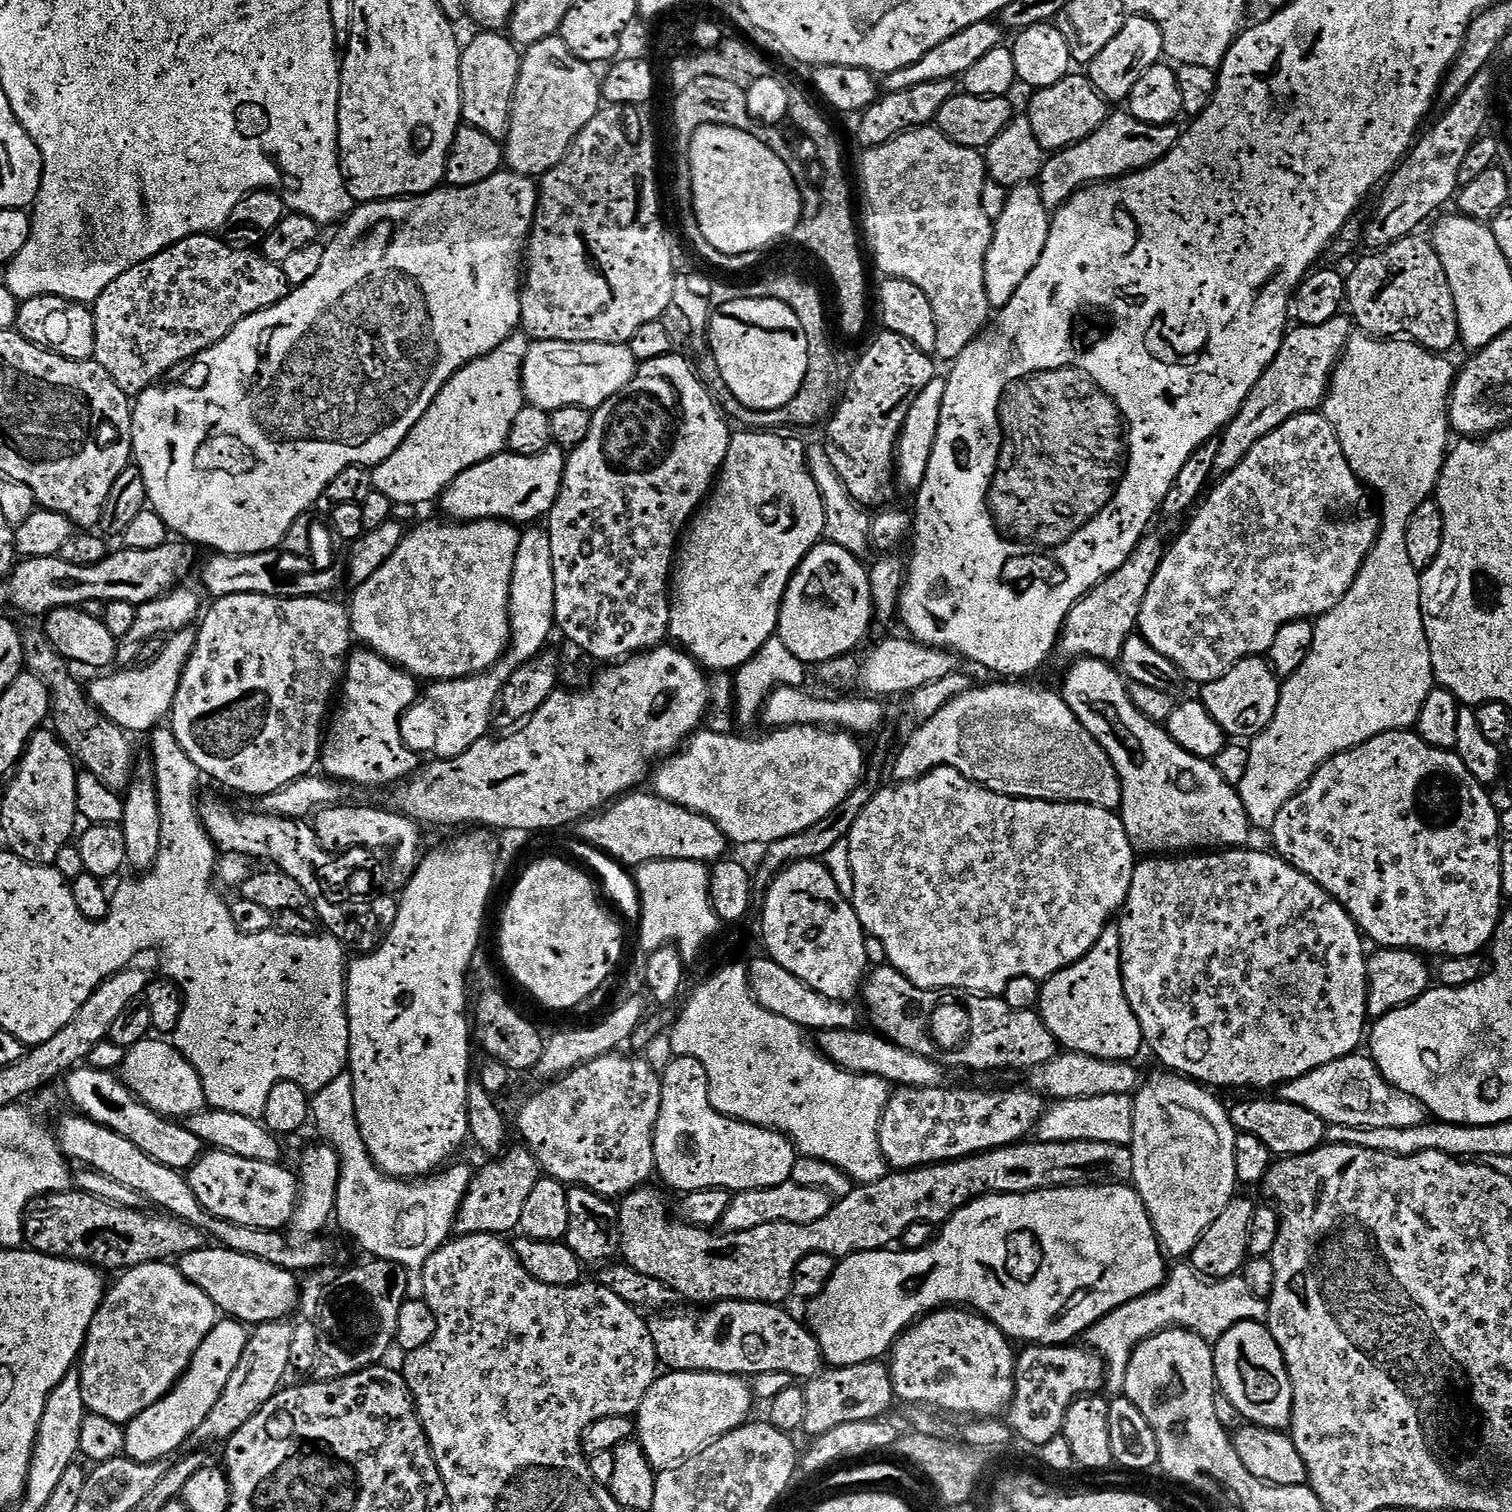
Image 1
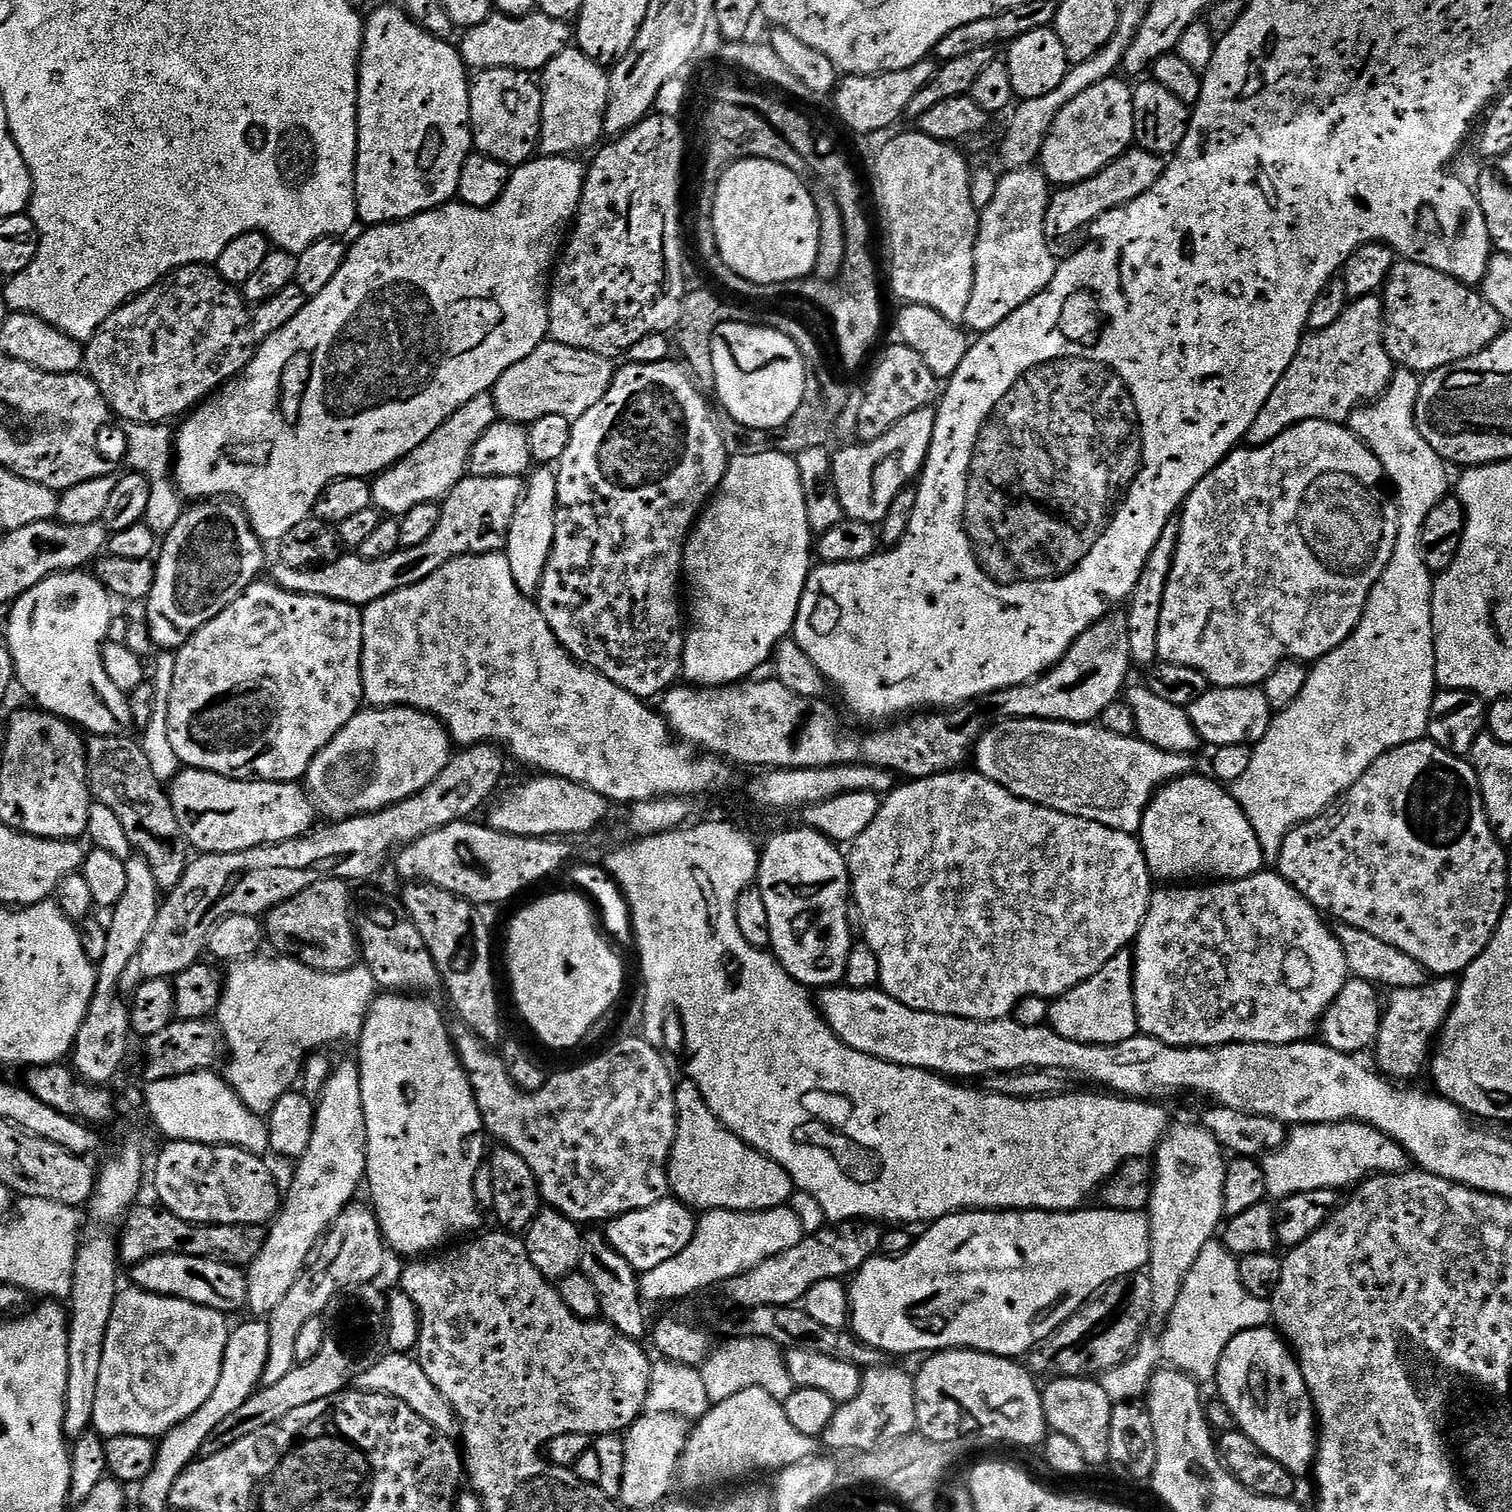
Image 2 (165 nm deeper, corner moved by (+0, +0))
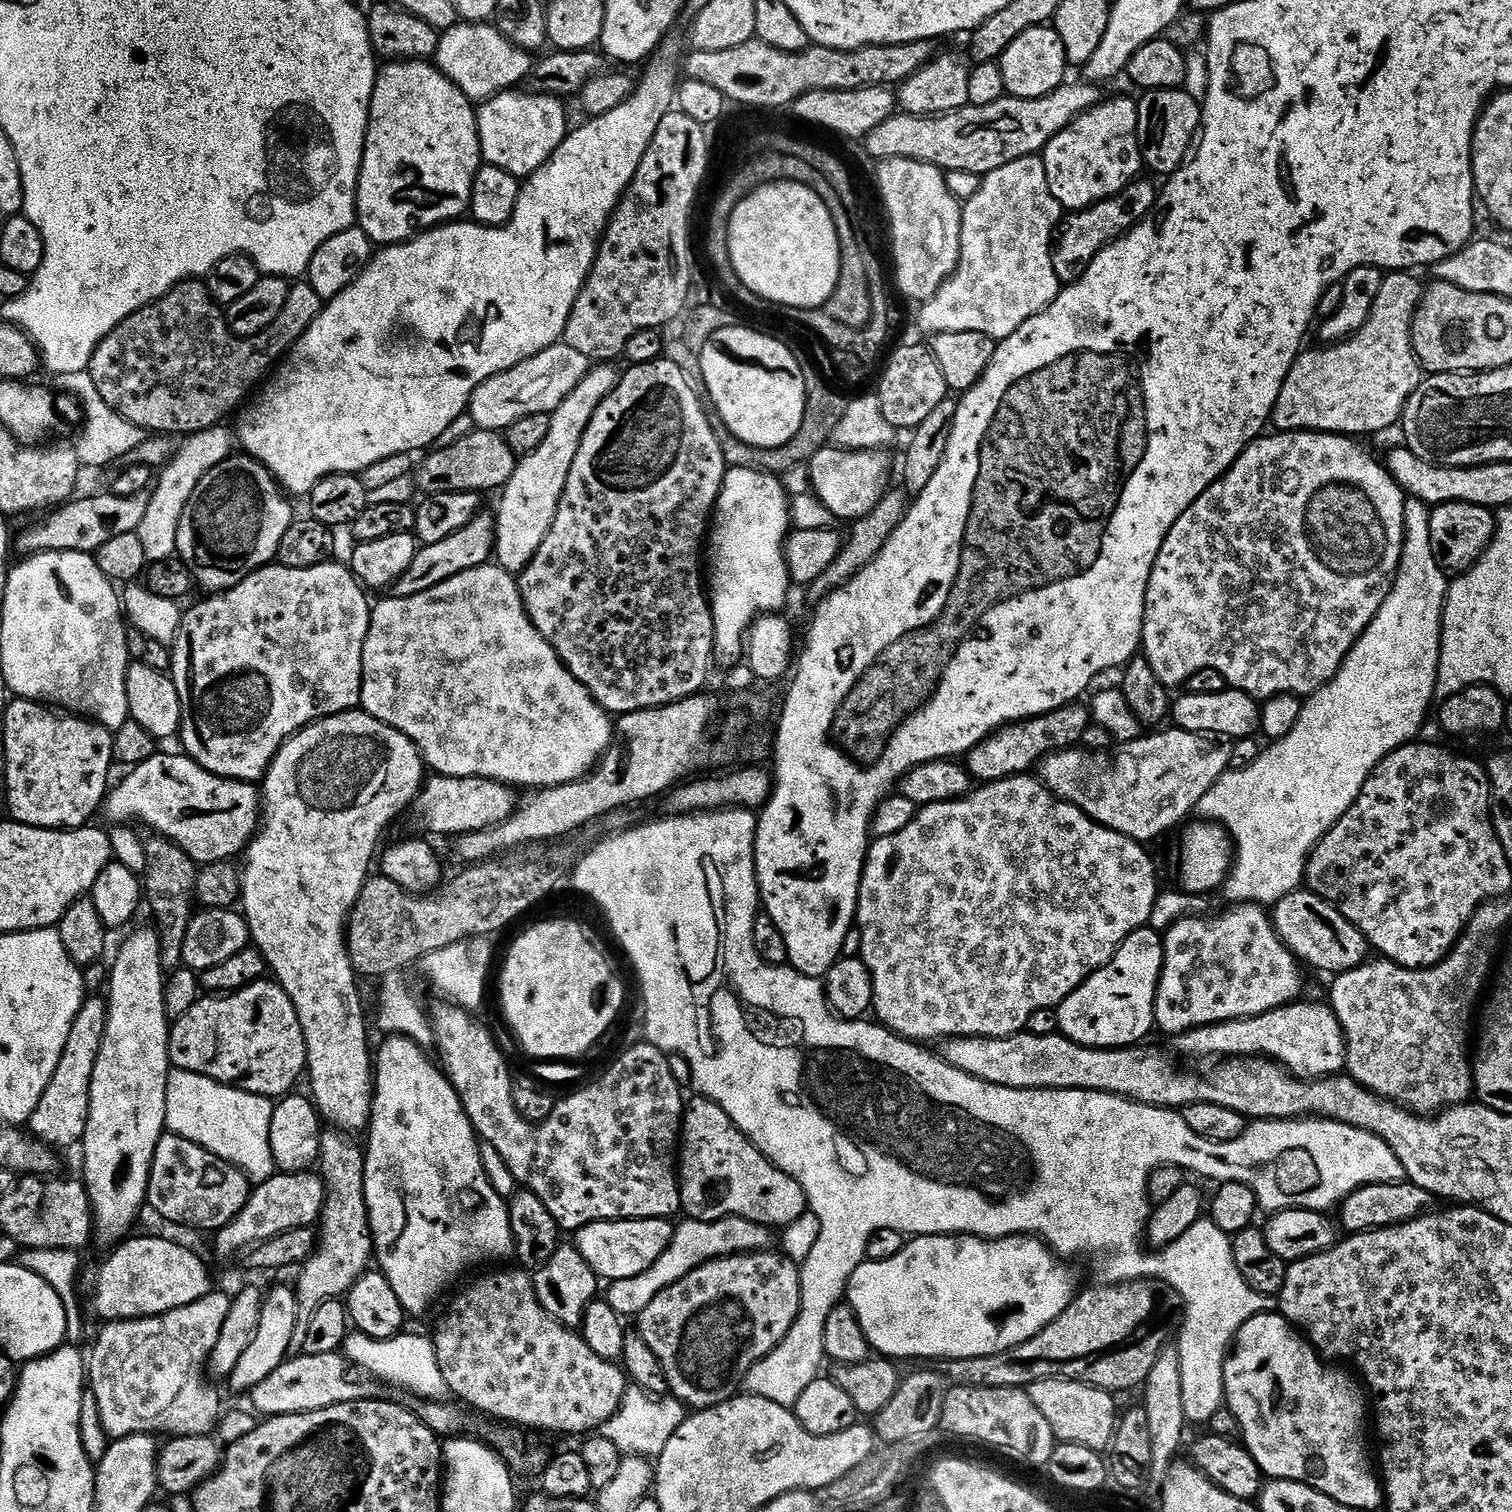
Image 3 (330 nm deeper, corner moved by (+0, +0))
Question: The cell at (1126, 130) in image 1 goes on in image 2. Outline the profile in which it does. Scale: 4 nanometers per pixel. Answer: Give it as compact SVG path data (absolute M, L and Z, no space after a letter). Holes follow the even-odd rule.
M1133 146L1092 178L1086 178L1077 184L1057 187L1048 197L1044 223L1046 238L1049 242L1064 240L1067 236L1074 235L1079 228L1080 231L1087 229L1088 225L1094 223L1099 216L1106 214L1106 210L1120 208L1126 202L1134 202L1134 198L1146 194L1146 190L1150 190L1150 186L1154 186L1154 182L1162 178L1165 163L1165 157Z

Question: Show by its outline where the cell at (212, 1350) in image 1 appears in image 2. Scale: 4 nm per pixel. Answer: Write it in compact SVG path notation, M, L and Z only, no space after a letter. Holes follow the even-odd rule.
M252 1318L249 1321L249 1324L244 1324L241 1328L231 1329L222 1362L222 1374L206 1406L202 1406L202 1410L198 1410L190 1418L186 1418L181 1424L164 1433L159 1441L154 1466L138 1488L138 1491L141 1492L142 1503L167 1503L174 1482L178 1482L178 1474L182 1474L182 1470L189 1468L203 1453L206 1438L210 1438L214 1426L218 1426L218 1422L225 1420L229 1414L234 1414L234 1410L238 1410L238 1406L242 1406L242 1402L246 1402L246 1398L250 1398L252 1393L261 1387L267 1355L270 1354L270 1330L263 1319Z

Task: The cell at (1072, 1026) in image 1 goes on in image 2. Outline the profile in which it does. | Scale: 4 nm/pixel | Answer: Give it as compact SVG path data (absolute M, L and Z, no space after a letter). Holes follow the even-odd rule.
M1131 951L1114 954L1114 958L1098 970L1098 974L1051 1001L1047 1023L1062 1038L1080 1044L1114 1044L1137 1036L1136 999L1132 989L1133 963Z

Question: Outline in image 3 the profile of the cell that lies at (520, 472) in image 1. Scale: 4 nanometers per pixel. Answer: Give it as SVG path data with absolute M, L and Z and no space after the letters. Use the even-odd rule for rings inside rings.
M478 514L462 530L450 534L450 538L442 538L442 542L425 544L419 549L410 568L402 574L394 585L395 595L413 596L422 594L422 590L430 590L446 578L454 578L454 574L462 574L462 570L474 570L478 566L489 563L496 551L496 518L495 515Z

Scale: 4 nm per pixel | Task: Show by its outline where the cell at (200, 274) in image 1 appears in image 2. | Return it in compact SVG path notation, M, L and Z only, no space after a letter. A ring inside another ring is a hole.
M187 264L175 268L162 283L154 285L140 296L123 304L86 342L83 371L96 383L109 409L121 416L121 421L138 424L161 424L183 417L197 404L208 399L223 384L239 376L252 353L267 336L277 332L302 310L306 302L304 291L292 283L277 296L272 296L251 308L243 291L228 284L207 264Z

